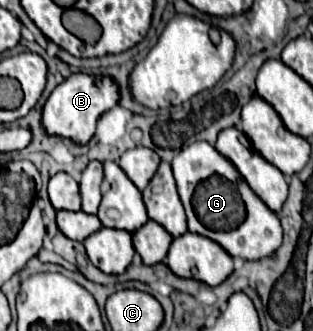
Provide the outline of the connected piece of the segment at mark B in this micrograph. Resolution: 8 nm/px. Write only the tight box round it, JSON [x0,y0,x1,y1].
[42,73,120,143]

